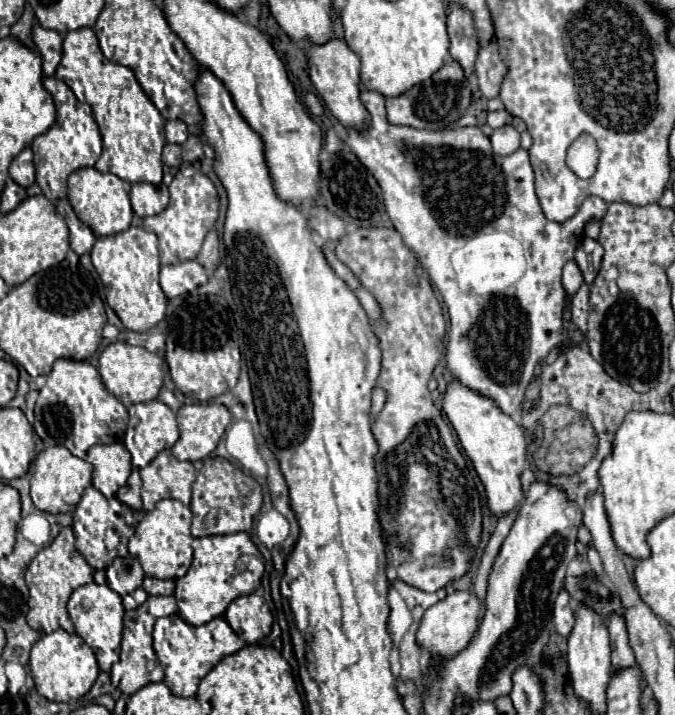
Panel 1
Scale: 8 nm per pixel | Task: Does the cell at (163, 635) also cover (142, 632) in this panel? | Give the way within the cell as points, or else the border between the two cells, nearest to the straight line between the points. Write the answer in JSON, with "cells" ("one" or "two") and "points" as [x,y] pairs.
{"cells":"two","points":[[163,681],[165,671],[160,661],[158,661],[153,648],[153,628],[155,622],[160,617],[167,617],[177,613]]}

